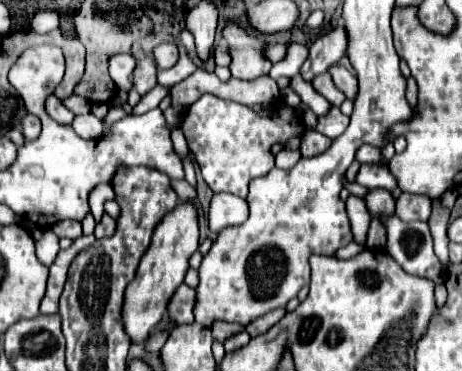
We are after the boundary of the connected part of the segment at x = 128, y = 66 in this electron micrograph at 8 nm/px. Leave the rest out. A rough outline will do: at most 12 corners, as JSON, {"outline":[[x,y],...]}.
{"outline":[[129,53],[109,58],[108,71],[119,92],[127,101],[135,61]]}

